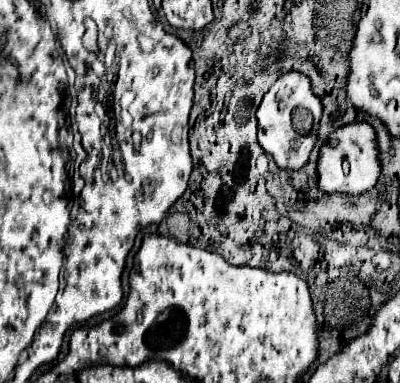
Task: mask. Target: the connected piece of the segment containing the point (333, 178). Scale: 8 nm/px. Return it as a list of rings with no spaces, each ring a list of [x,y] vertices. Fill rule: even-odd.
[[[359,121],[359,123],[349,123],[339,127],[337,131],[331,133],[329,141],[321,147],[319,153],[319,187],[327,193],[349,193],[349,195],[361,195],[369,189],[375,187],[377,179],[381,177],[381,157],[379,157],[379,147],[377,147],[377,137],[375,131],[369,123]],[[343,163],[349,163],[349,171],[343,169]]]

